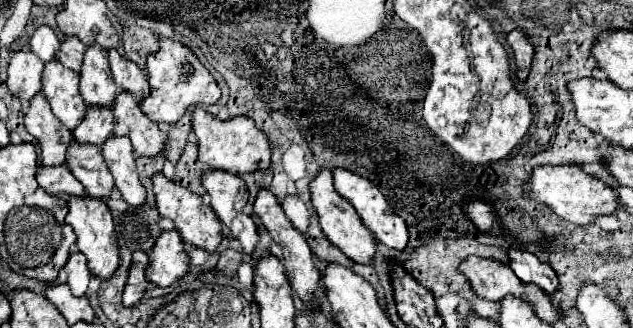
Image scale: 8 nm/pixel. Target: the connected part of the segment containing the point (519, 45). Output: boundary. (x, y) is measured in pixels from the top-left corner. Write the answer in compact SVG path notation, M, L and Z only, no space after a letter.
M519 29L511 31L507 41L509 41L509 45L511 45L513 53L515 53L515 63L519 67L517 69L517 79L525 81L529 77L529 71L531 71L531 61L533 61L535 49L533 49L529 37L523 31L519 31Z

